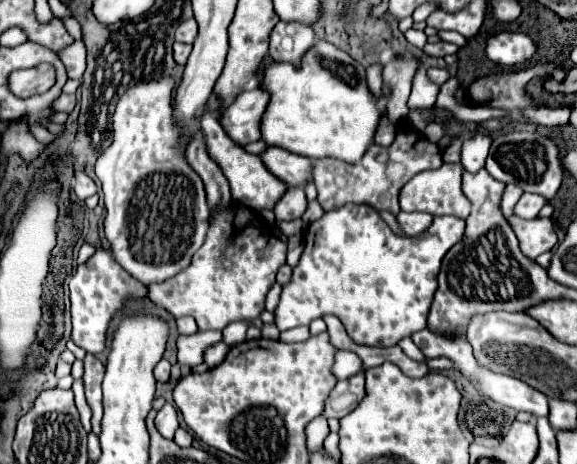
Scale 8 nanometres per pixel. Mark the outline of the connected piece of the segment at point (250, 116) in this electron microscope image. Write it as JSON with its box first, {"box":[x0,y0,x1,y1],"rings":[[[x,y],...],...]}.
{"box":[220,79,270,147],"rings":[[[257,79],[249,81],[238,99],[228,105],[220,119],[220,125],[226,135],[242,147],[258,141],[262,137],[262,131],[258,131],[258,127],[262,123],[262,115],[266,113],[268,101],[270,93],[258,87]]]}

